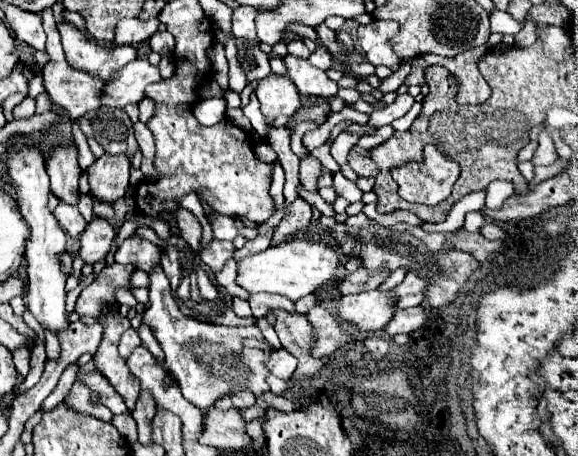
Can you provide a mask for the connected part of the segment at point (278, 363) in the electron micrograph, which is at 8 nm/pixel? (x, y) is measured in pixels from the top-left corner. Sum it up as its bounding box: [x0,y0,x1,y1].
[265,349,297,381]

